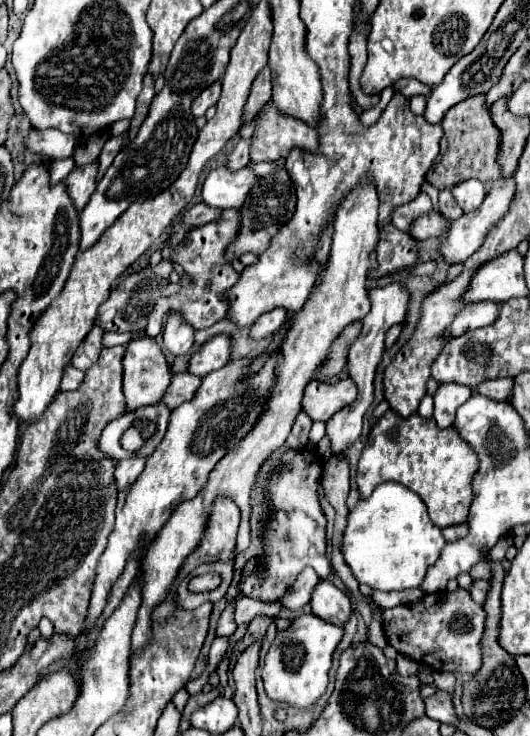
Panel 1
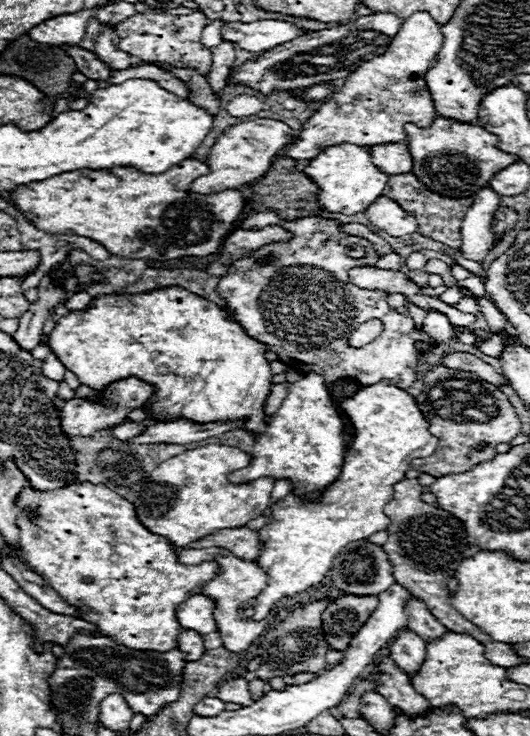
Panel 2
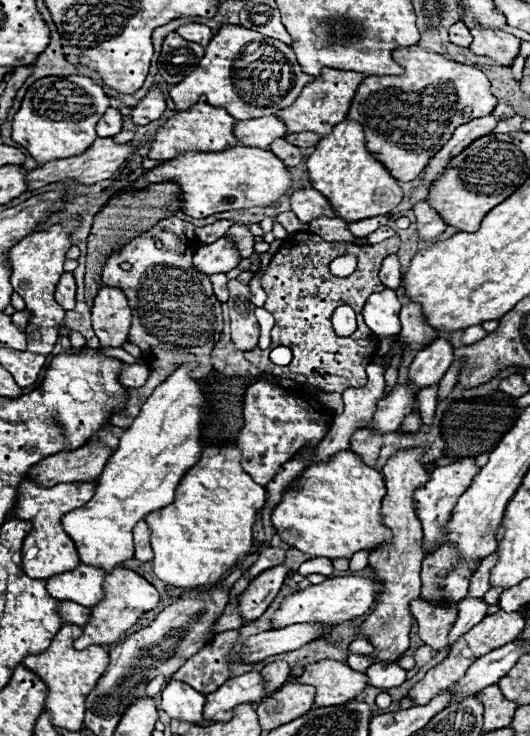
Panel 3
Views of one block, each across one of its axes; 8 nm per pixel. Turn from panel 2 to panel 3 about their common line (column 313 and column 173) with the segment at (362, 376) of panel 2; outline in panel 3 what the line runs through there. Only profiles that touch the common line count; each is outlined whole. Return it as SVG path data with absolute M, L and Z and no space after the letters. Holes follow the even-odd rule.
M172 216L160 220L160 224L156 224L152 230L130 240L122 250L112 252L106 260L102 282L122 288L134 314L128 342L136 344L150 360L158 360L158 362L146 362L148 368L154 370L154 386L152 382L148 382L138 390L128 390L130 394L128 404L120 414L110 418L112 426L126 430L132 424L132 420L138 416L138 410L142 408L144 400L152 394L152 390L158 384L162 384L180 364L198 362L198 368L192 374L196 378L208 376L212 372L210 354L222 334L222 308L212 292L210 276L202 274L192 264L196 248L198 248L198 238L194 234L194 226L190 222ZM154 238L162 240L162 248L156 248ZM122 262L132 264L132 270L124 272L120 268ZM150 332L162 332L162 334L150 334Z

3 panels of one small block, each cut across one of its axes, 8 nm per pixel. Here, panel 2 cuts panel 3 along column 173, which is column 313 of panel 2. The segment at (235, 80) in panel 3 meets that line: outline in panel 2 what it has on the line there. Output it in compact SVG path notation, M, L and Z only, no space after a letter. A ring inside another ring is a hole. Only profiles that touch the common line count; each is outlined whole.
M314 84L302 92L302 98L304 98L304 102L314 102L314 100L322 100L322 98L330 96L332 92L334 92L332 84Z

